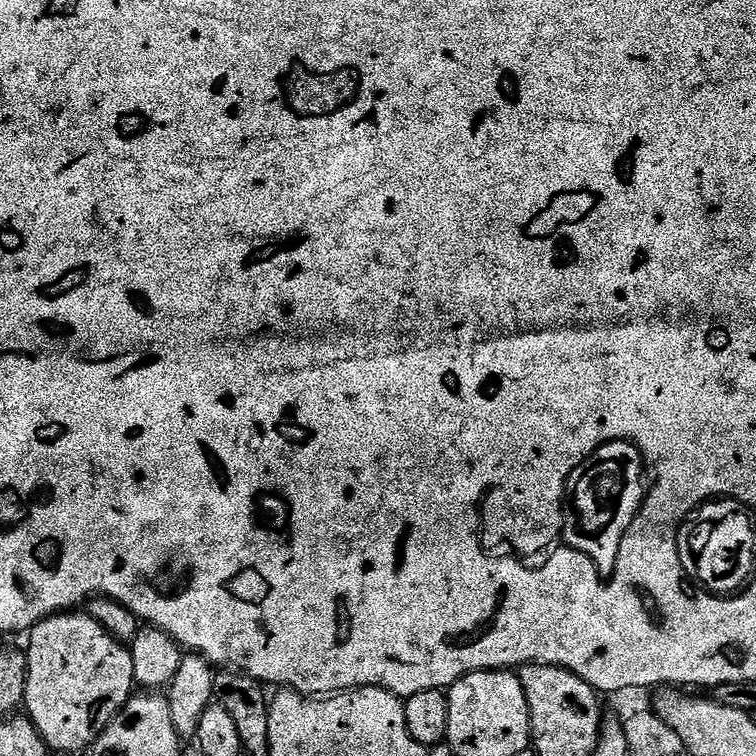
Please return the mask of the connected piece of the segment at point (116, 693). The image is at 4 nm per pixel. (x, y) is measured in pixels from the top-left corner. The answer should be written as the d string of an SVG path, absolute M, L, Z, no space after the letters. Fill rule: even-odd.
M69 610L63 614L49 616L38 622L27 633L28 677L26 694L22 705L27 719L38 730L38 734L56 752L87 753L96 739L106 730L108 723L124 708L124 703L137 687L134 678L134 658L129 645L120 643L84 610Z

